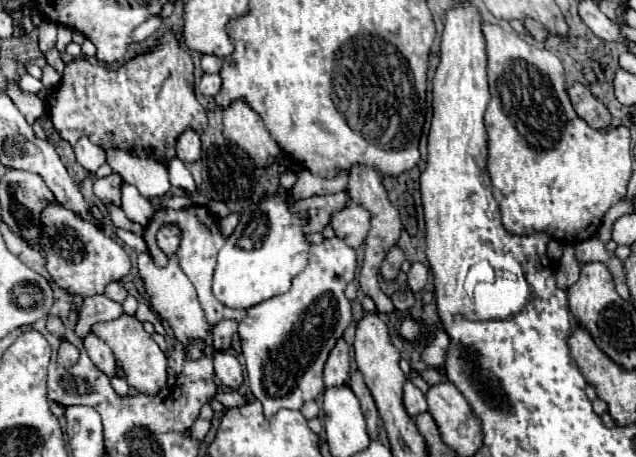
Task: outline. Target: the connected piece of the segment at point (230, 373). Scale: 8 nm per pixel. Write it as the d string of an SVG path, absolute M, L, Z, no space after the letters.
M229 352L215 354L215 374L231 390L237 390L243 384L243 370L239 360Z

